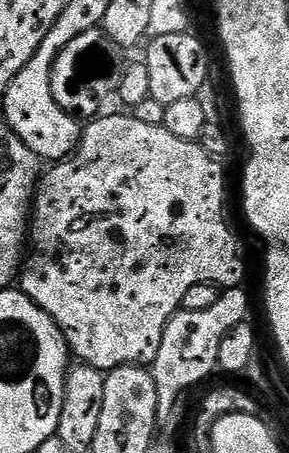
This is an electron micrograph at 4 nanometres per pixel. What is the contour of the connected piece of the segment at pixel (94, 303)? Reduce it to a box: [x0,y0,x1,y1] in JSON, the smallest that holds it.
[18,113,245,371]

